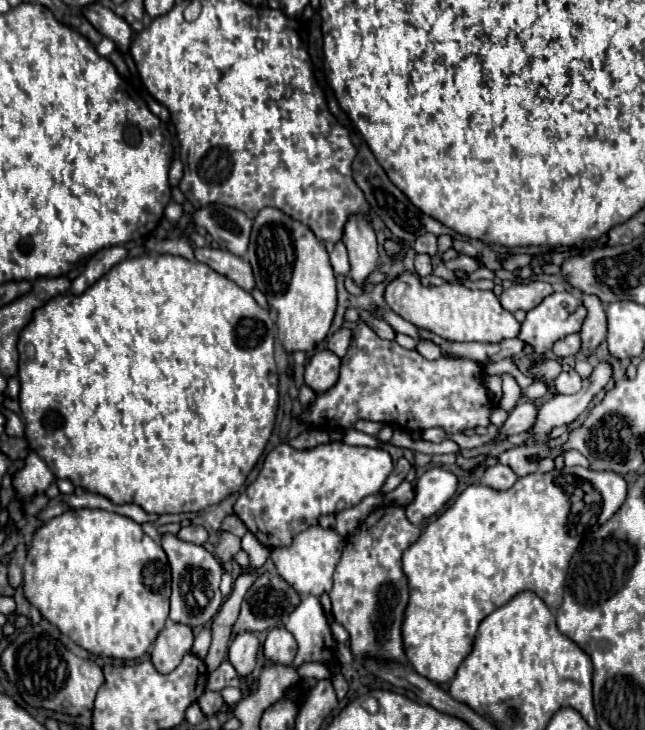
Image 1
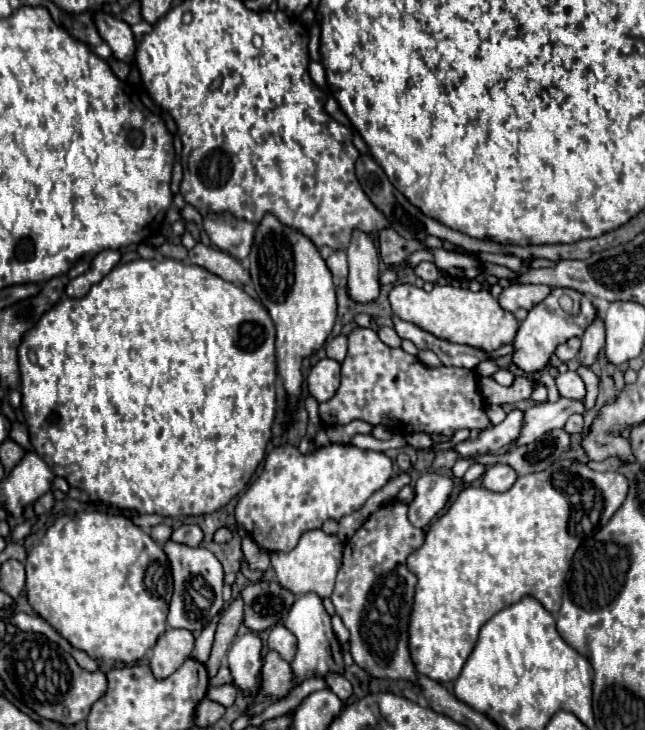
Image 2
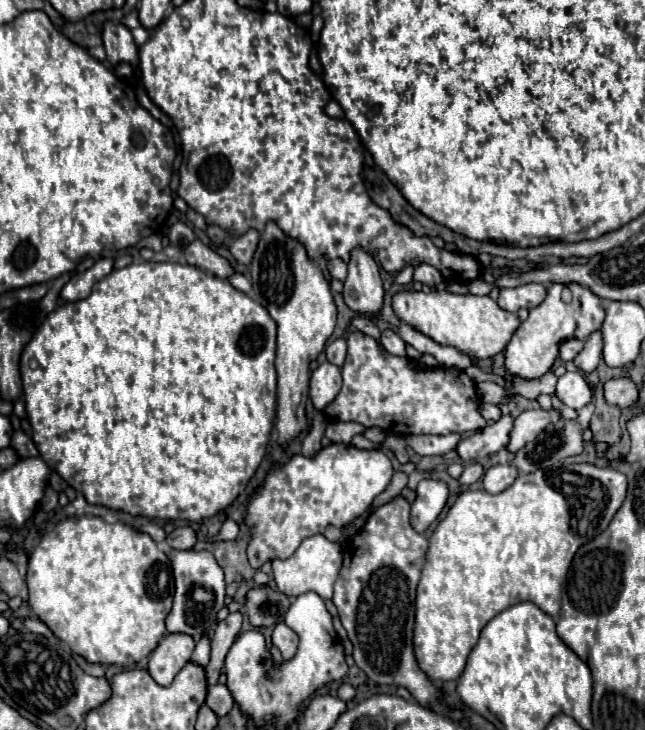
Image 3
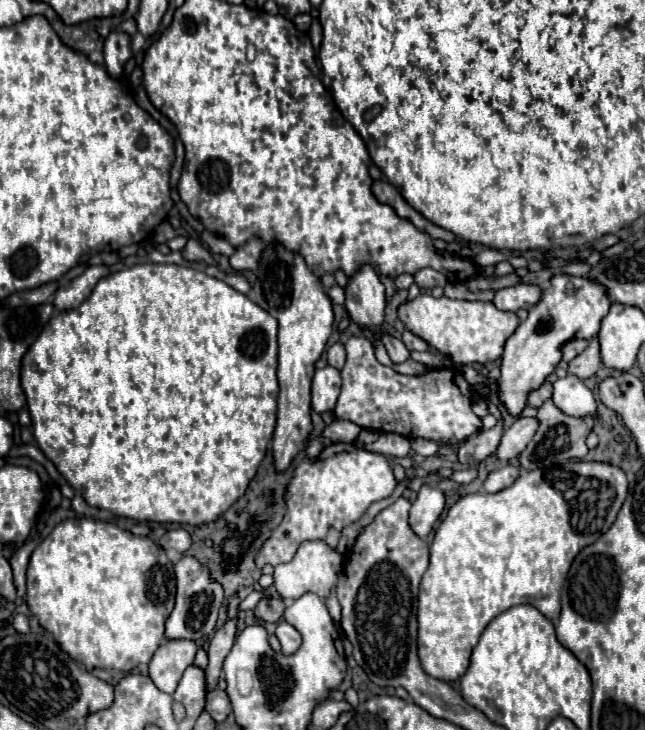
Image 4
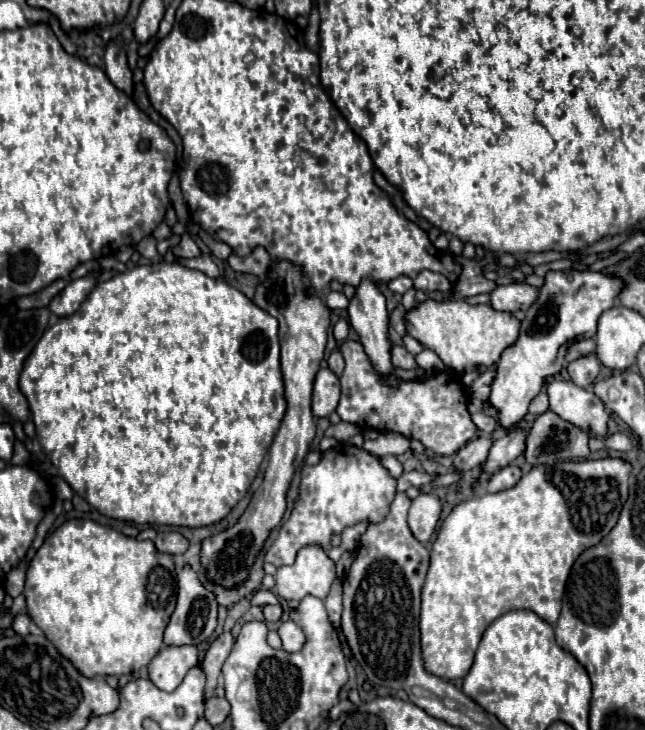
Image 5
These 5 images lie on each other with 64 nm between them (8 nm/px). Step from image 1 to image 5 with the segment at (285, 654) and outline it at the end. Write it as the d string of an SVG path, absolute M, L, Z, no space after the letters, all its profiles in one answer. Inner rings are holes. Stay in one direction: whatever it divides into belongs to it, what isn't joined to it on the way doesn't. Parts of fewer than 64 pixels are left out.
M292 620L282 622L280 628L278 628L278 634L280 634L280 638L282 638L282 648L284 648L286 652L298 652L298 650L304 646L304 642L306 642L304 632L302 632L300 626L294 624Z

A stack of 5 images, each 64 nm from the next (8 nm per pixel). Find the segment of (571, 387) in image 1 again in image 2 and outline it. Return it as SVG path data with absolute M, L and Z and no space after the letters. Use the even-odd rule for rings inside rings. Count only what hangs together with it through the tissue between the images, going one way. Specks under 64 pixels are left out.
M564 372L556 376L556 386L560 390L560 396L566 398L584 398L586 396L586 386L582 382L582 378L576 372Z

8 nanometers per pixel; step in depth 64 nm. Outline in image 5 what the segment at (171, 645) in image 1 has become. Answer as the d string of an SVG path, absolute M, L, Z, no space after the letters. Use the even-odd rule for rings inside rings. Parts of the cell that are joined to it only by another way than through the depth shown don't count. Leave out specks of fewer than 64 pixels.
M164 646L148 664L148 674L154 686L164 692L174 692L180 682L184 680L186 672L198 664L198 650L196 646Z

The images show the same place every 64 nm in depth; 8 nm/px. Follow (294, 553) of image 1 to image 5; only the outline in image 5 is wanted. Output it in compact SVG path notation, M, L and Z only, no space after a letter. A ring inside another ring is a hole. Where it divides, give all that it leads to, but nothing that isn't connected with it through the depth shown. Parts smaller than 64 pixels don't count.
M310 544L298 552L292 566L280 566L274 578L274 592L282 600L302 600L308 594L324 600L336 578L336 564L324 548Z

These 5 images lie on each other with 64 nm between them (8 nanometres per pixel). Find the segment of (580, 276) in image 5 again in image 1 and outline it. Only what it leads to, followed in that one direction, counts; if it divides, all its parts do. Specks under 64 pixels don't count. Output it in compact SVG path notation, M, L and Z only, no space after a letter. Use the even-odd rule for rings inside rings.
M554 292L528 312L522 322L520 340L530 344L536 352L546 352L562 336L580 332L584 318L586 308L580 296L572 292Z

